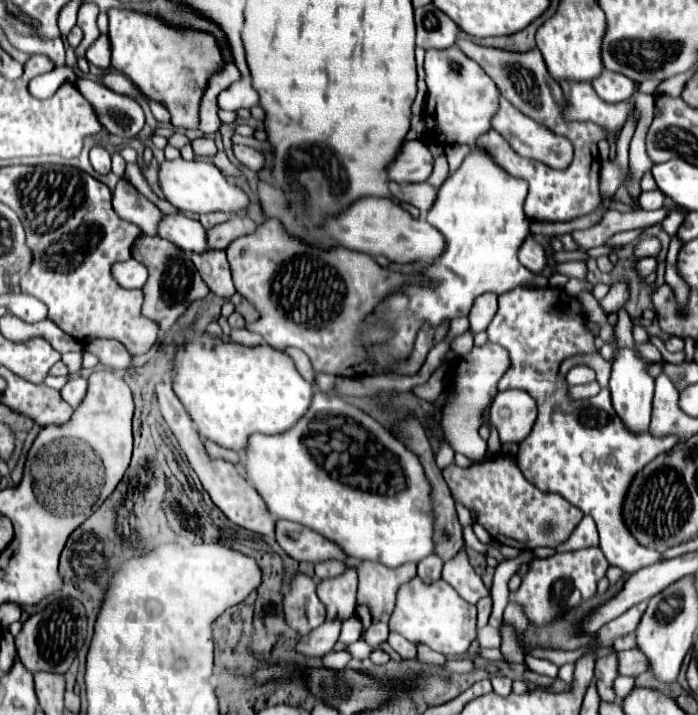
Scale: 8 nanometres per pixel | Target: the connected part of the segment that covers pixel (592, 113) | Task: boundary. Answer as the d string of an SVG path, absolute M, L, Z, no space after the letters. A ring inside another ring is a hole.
M559 80L559 86L563 88L565 100L567 100L567 118L569 120L591 120L603 128L609 130L608 143L610 146L609 159L616 156L616 144L614 134L617 128L625 124L627 112L633 108L635 100L629 98L619 104L607 104L603 102L591 84L573 84L567 80Z

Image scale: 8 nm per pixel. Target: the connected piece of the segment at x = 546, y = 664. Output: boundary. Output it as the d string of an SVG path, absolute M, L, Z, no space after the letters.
M527 656L527 658L525 658L525 662L527 662L527 668L529 668L531 672L541 674L541 676L555 678L555 676L557 676L557 672L559 672L559 668L557 668L553 662L543 660L543 658L533 658L533 656Z

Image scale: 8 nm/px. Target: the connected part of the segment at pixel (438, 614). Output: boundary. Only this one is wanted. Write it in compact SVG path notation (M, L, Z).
M415 576L413 580L409 580L409 584L401 584L389 628L405 636L413 644L423 642L447 658L459 658L475 640L477 608L465 602L447 582L437 580L433 584L425 584L419 576Z

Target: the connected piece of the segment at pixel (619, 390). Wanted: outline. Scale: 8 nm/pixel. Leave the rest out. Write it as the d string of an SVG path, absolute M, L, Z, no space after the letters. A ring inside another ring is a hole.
M637 344L637 352L629 350L629 348L619 348L617 358L613 360L613 372L611 372L611 382L609 382L609 390L611 390L611 402L613 408L617 412L617 416L621 416L621 422L633 430L633 432L645 432L649 428L649 418L651 418L651 400L653 400L653 378L645 372L645 368L651 362L661 360L661 352L653 346L653 344ZM637 352L643 354L643 360L637 358Z

